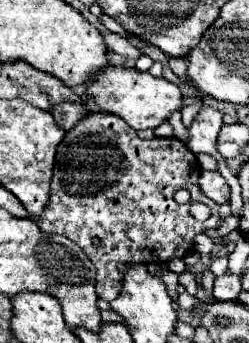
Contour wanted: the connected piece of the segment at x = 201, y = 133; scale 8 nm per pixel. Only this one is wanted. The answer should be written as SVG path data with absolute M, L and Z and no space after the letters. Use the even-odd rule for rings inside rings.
M202 106L200 112L196 114L196 118L192 120L188 132L190 132L190 140L188 140L188 148L194 152L194 154L210 154L218 160L218 168L220 168L220 174L226 178L226 174L230 172L224 158L218 154L216 150L216 138L218 138L218 132L222 128L222 112L212 108L212 106Z

